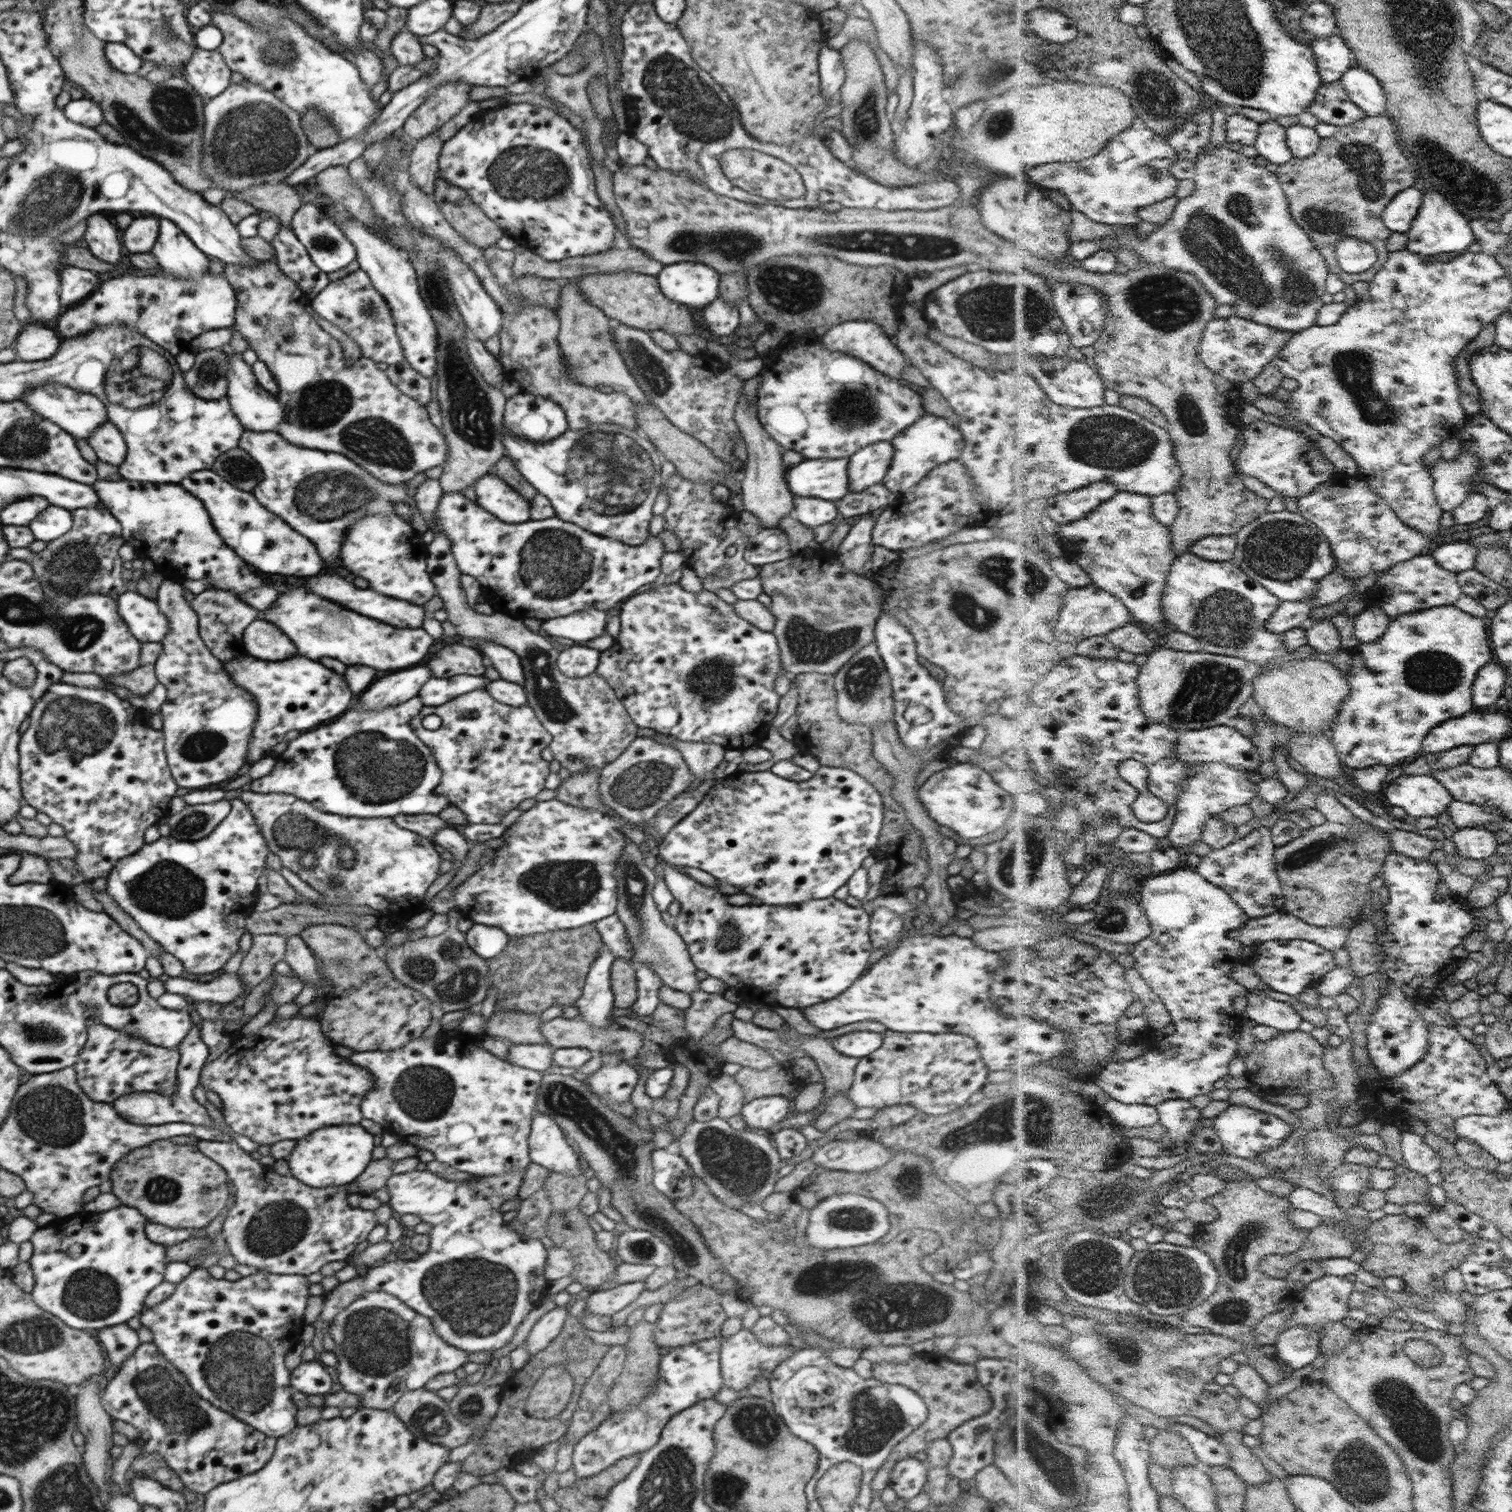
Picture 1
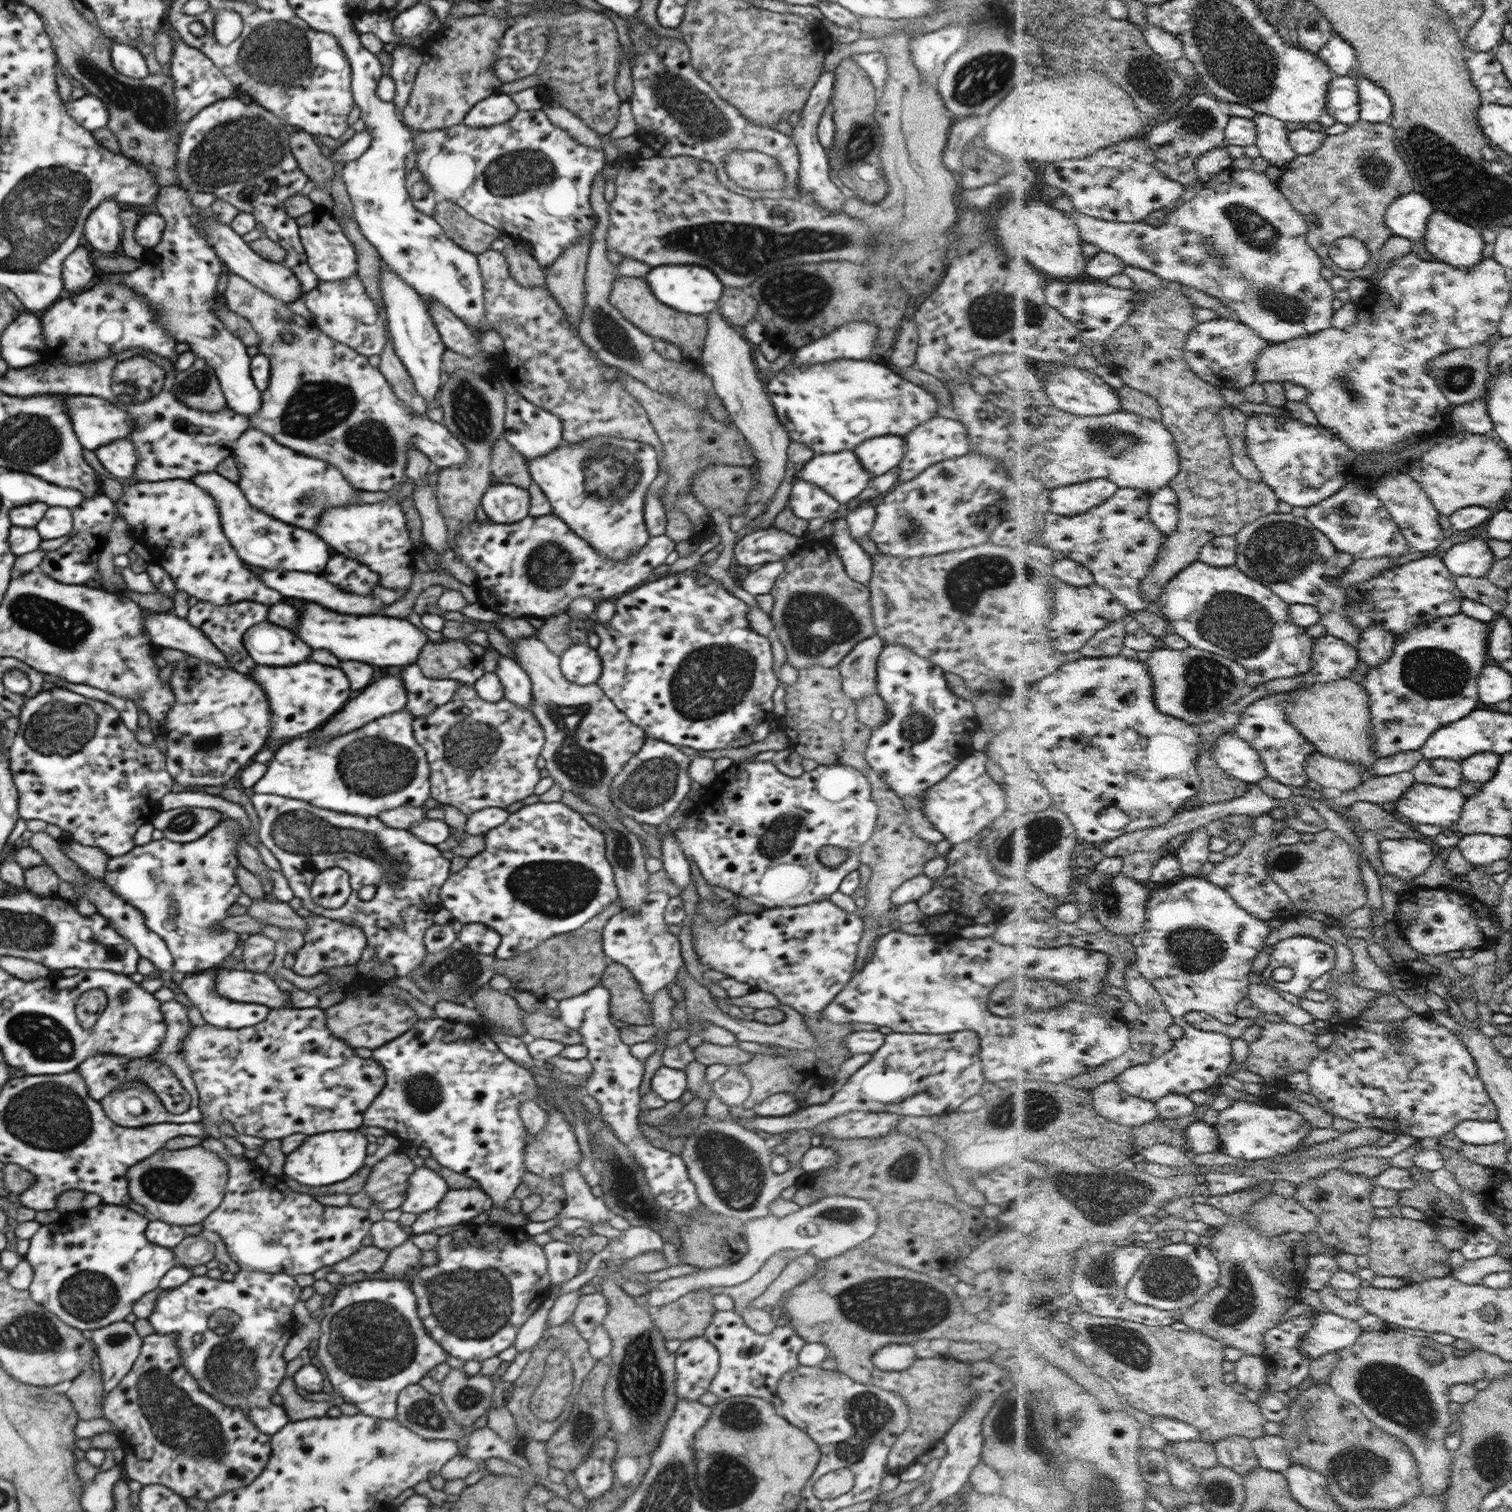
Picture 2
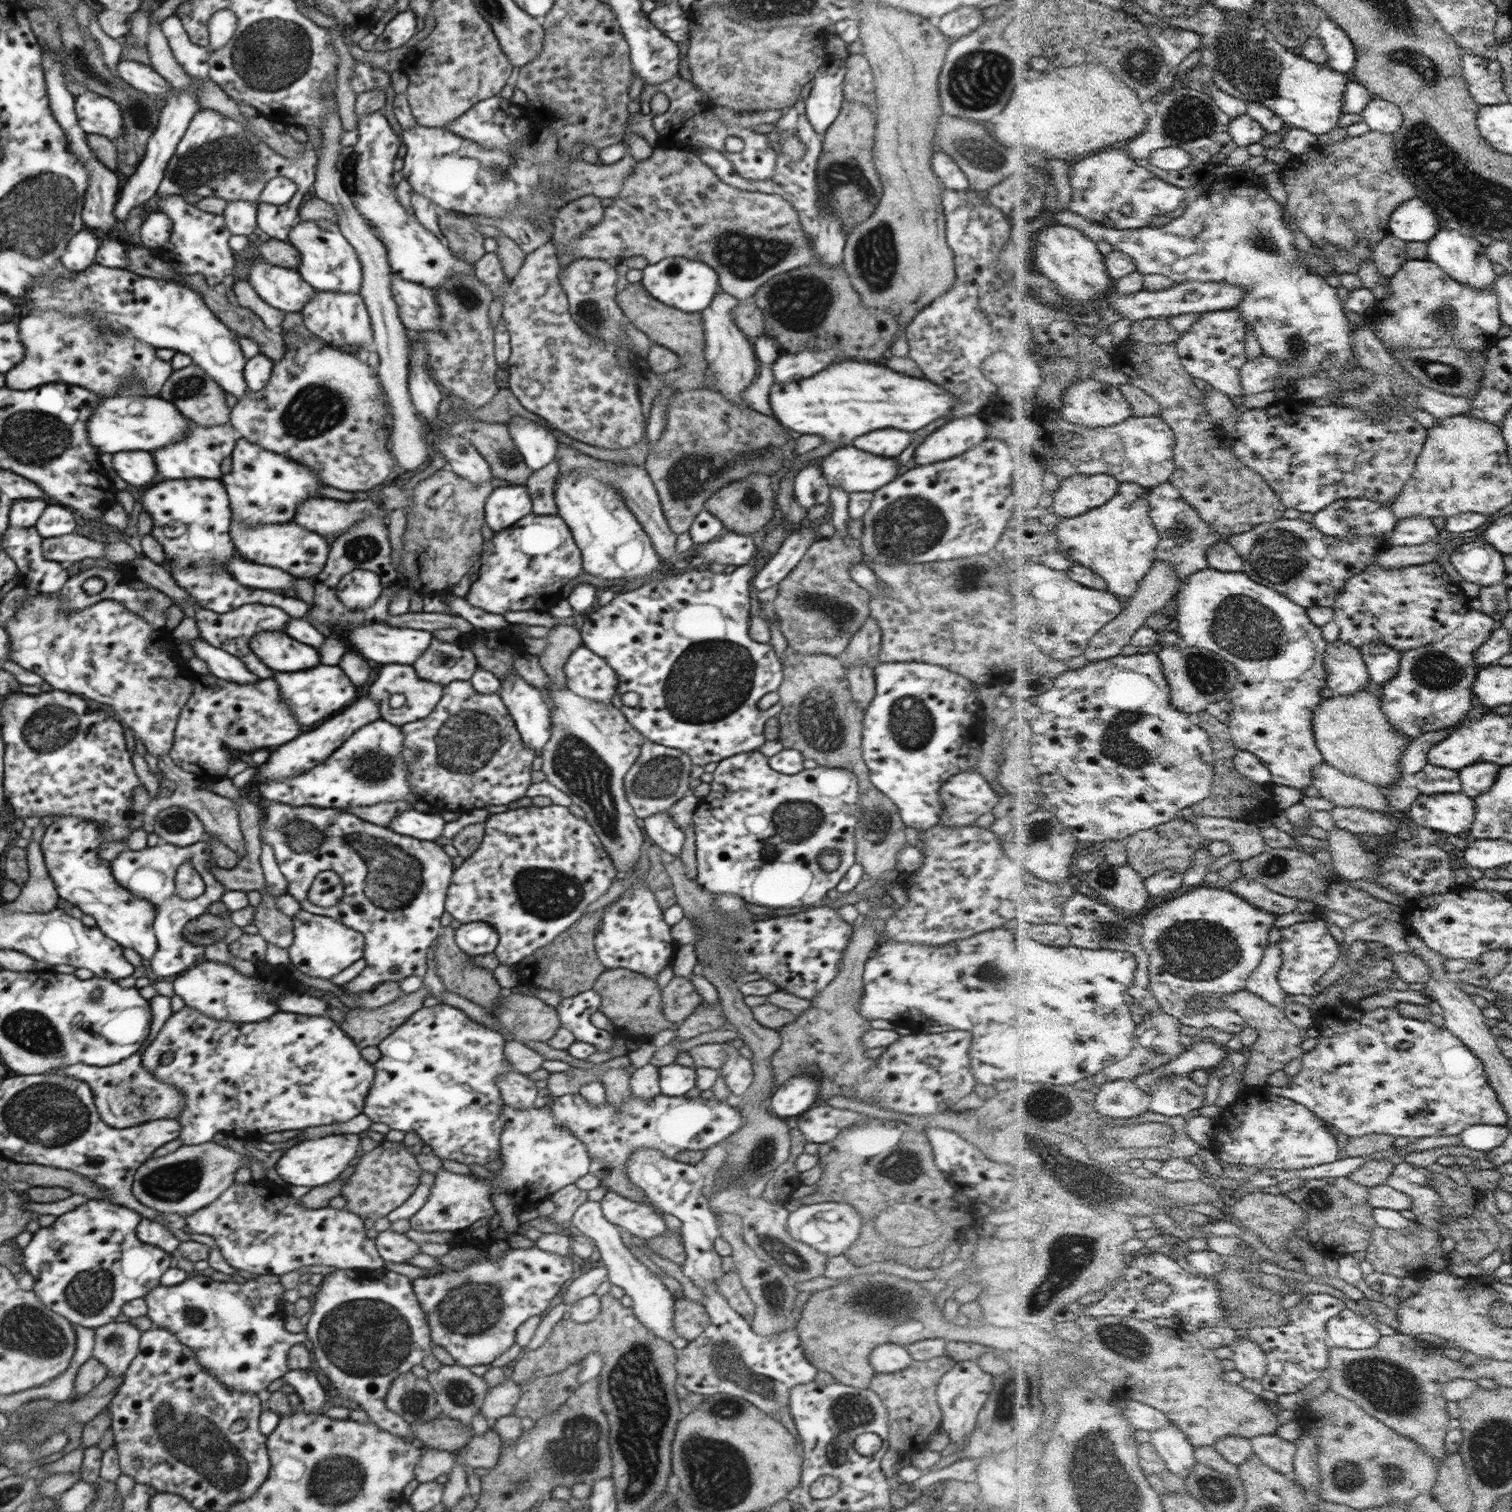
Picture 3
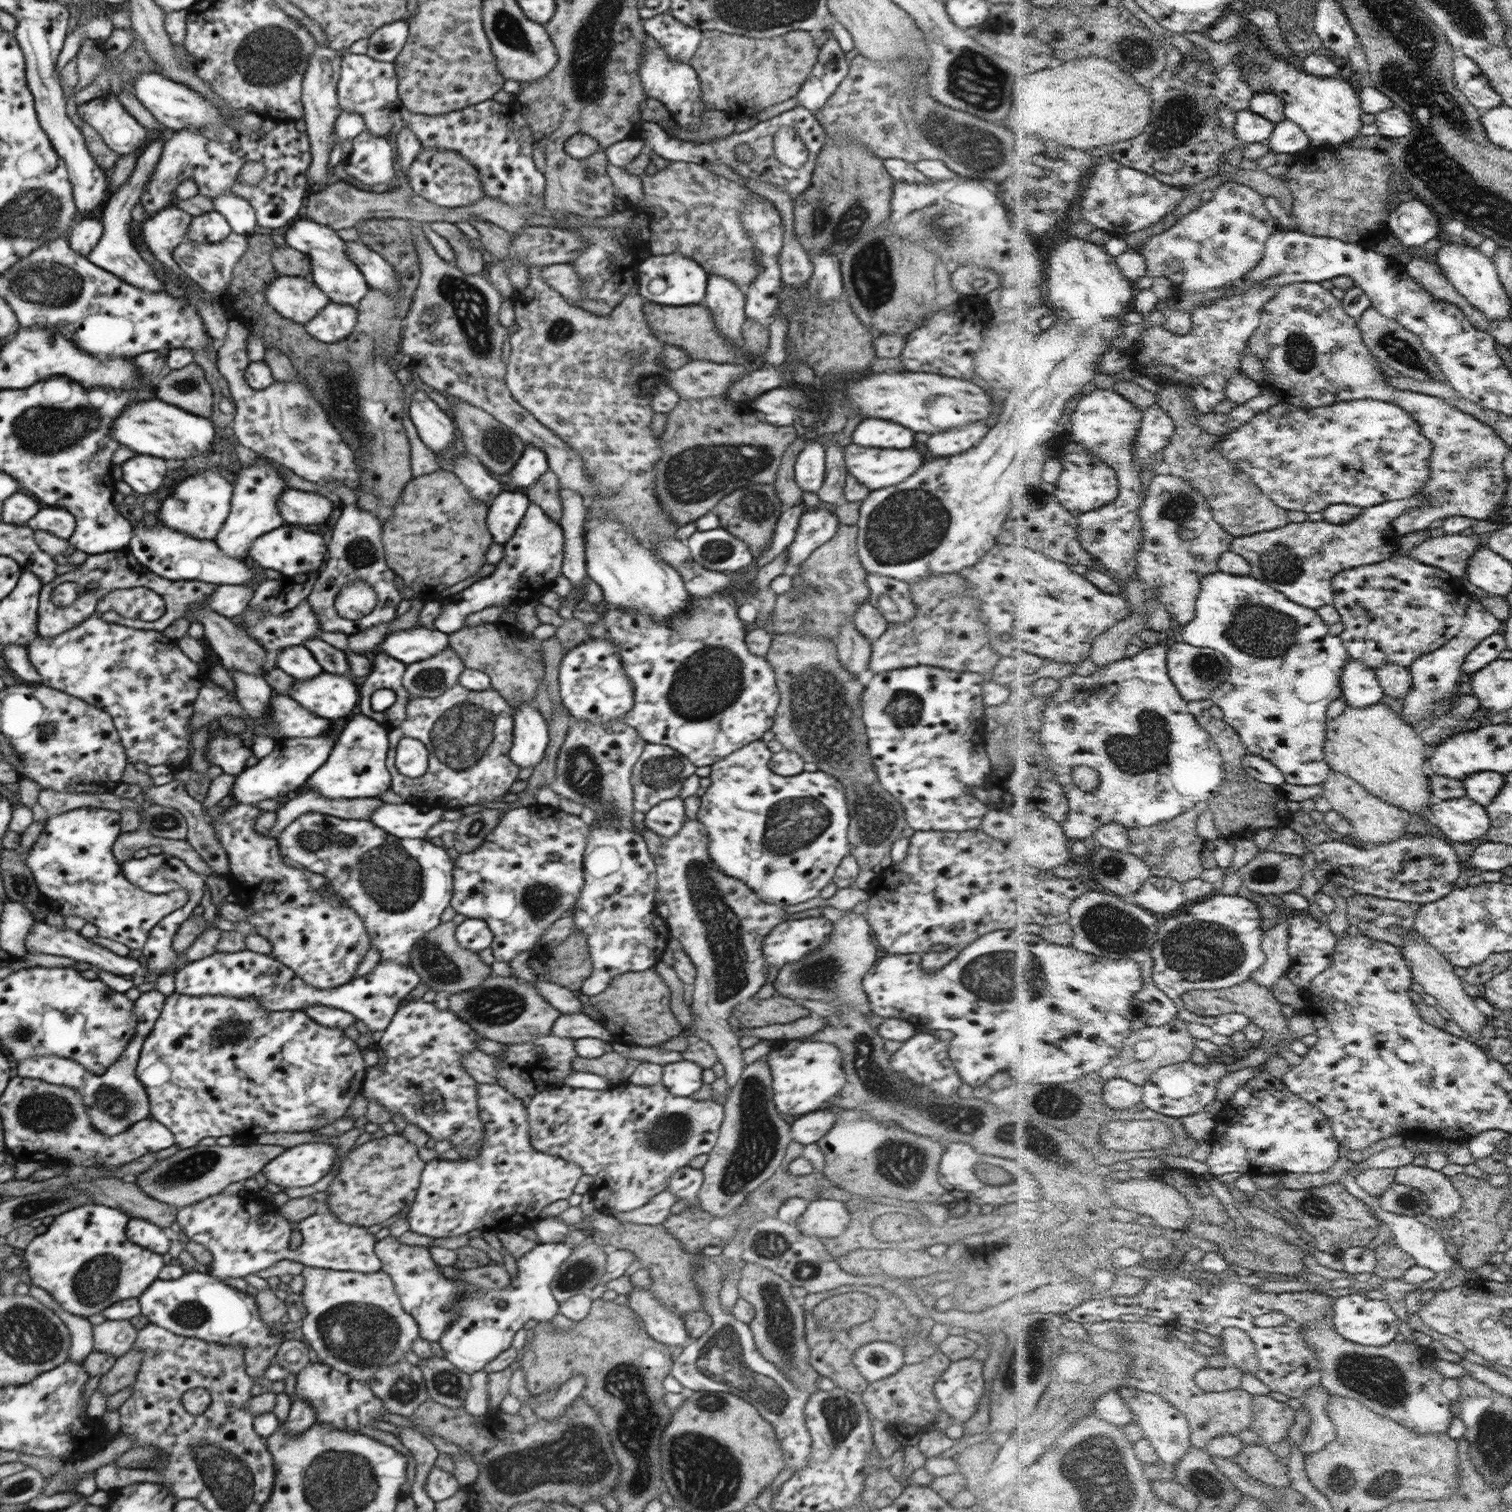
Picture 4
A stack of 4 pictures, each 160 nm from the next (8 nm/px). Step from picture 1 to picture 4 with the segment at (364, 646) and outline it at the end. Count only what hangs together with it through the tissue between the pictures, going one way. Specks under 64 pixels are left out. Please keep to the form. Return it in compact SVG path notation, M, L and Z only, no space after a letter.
M413 627L390 634L378 645L379 652L404 663L413 664L436 656L449 646L449 636L439 630Z

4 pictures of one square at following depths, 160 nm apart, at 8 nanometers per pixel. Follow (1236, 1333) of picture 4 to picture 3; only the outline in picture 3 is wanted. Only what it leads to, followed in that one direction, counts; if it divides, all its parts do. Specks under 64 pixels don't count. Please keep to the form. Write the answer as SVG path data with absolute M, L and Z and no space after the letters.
M1244 1337L1232 1345L1234 1352L1233 1359L1236 1361L1238 1370L1241 1370L1246 1378L1263 1380L1269 1373L1268 1358L1266 1352L1258 1342L1254 1342L1250 1337Z

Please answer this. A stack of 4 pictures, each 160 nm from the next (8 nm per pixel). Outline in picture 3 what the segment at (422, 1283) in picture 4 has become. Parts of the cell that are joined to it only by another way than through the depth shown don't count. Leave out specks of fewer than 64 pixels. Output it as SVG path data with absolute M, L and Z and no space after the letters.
M391 1228L379 1232L374 1242L378 1255L386 1262L403 1264L421 1252L420 1244L408 1239L405 1233L394 1232Z

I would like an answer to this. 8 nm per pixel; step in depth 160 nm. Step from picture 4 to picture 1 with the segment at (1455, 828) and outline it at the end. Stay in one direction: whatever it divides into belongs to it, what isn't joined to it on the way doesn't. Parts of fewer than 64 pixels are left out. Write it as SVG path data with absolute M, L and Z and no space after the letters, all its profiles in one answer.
M1402 775L1385 786L1385 792L1389 802L1393 806L1405 809L1410 815L1410 820L1415 820L1422 816L1442 816L1444 812L1450 814L1451 804L1456 800L1454 794L1434 778L1434 775L1405 776Z

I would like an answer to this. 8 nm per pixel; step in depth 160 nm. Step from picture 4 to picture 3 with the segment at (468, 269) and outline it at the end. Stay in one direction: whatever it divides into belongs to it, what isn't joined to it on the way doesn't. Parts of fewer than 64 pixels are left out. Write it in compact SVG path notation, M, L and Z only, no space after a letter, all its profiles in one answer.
M440 210L438 225L452 254L466 263L475 264L484 256L484 236L478 232L478 225L470 223L461 213Z

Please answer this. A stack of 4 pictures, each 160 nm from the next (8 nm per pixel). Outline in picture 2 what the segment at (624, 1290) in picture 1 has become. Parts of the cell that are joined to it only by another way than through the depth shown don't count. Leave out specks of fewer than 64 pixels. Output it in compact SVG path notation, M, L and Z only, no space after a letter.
M602 1293L581 1295L570 1322L587 1337L598 1324L601 1324L609 1308L608 1299Z

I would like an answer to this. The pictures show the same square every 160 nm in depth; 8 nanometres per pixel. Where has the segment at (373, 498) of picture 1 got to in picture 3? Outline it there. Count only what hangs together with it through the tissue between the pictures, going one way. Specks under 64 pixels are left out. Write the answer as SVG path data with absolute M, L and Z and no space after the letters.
M238 438L230 458L232 470L223 475L221 481L229 496L231 517L244 526L293 521L297 506L303 500L323 496L319 494L319 488L325 487L325 484L309 468L244 438Z

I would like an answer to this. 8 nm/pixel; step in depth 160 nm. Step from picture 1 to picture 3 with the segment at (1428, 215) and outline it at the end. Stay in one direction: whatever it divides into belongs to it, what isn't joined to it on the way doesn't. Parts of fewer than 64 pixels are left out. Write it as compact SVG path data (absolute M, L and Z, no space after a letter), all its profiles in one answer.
M1444 222L1440 233L1431 241L1429 251L1431 259L1440 264L1444 270L1449 271L1462 284L1472 288L1489 288L1491 284L1496 283L1497 275L1494 272L1493 262L1486 255L1486 247L1474 238L1474 234L1464 236L1459 226L1455 224Z

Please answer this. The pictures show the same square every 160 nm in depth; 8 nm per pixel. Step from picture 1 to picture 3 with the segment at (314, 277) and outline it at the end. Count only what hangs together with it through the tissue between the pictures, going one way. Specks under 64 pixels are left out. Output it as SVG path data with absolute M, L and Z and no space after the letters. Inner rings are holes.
M200 110L198 111L189 122L184 136L177 144L175 154L170 159L166 175L160 182L157 191L158 197L166 197L170 195L198 195L198 197L217 197L222 198L226 202L252 202L256 204L257 209L257 226L264 231L271 239L277 239L290 243L288 241L288 234L290 230L297 226L300 222L299 209L302 206L304 195L308 192L309 188L316 182L316 164L318 164L318 157L315 150L309 142L302 142L302 152L297 158L290 159L279 156L275 150L268 147L264 141L260 141L254 133L244 129L241 122L228 118L215 110ZM254 166L262 166L264 173L256 178L254 183L248 183L244 177L246 168L254 168ZM278 176L286 177L292 180L297 186L295 196L286 204L281 206L273 206L272 204L260 203L261 191L265 185Z

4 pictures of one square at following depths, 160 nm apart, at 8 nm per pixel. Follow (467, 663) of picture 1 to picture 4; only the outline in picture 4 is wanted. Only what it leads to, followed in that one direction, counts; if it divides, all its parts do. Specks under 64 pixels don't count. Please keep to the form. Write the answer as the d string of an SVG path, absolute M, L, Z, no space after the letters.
M448 646L428 660L406 665L404 689L412 698L437 698L454 687L466 669L460 655Z

